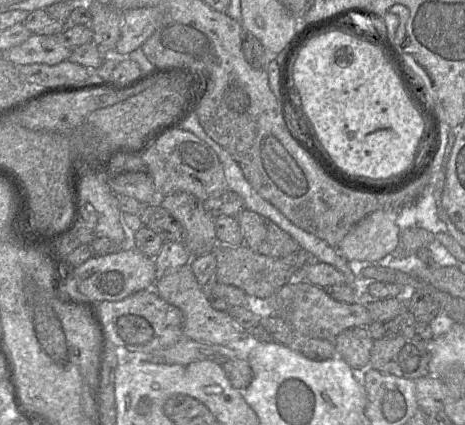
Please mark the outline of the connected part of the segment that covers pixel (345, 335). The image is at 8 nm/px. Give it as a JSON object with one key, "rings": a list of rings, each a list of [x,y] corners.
{"rings":[[[352,327],[342,331],[333,341],[336,353],[352,369],[370,366],[370,353],[374,340],[367,327]]]}

